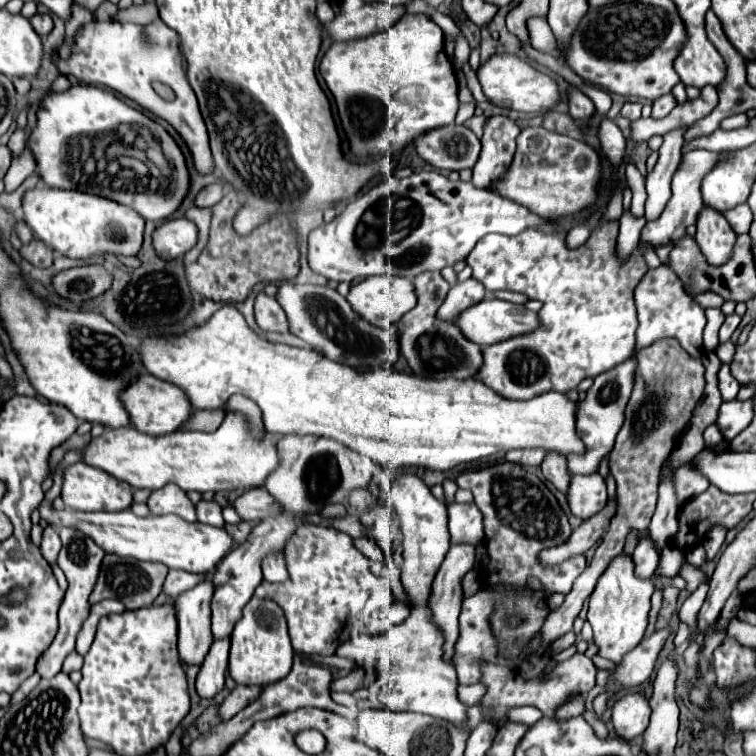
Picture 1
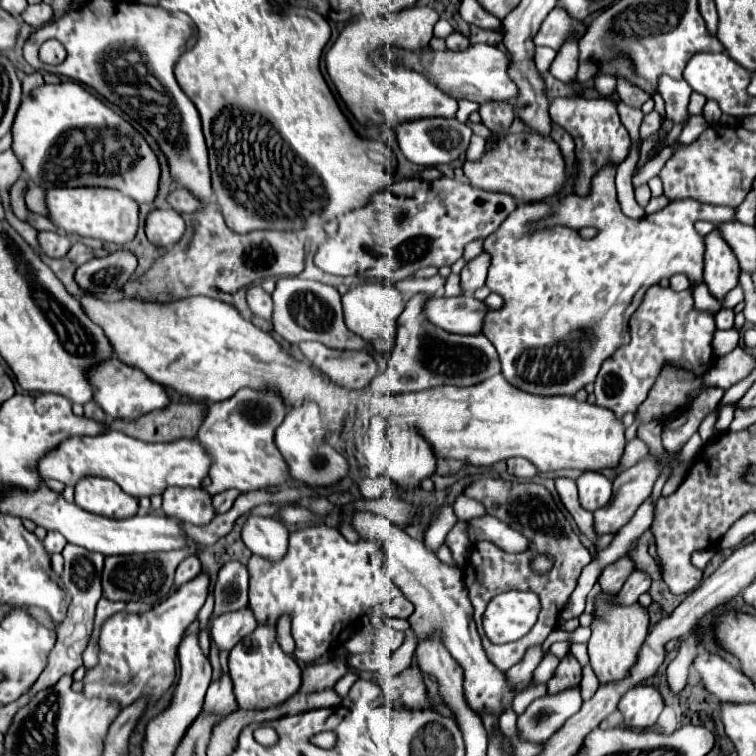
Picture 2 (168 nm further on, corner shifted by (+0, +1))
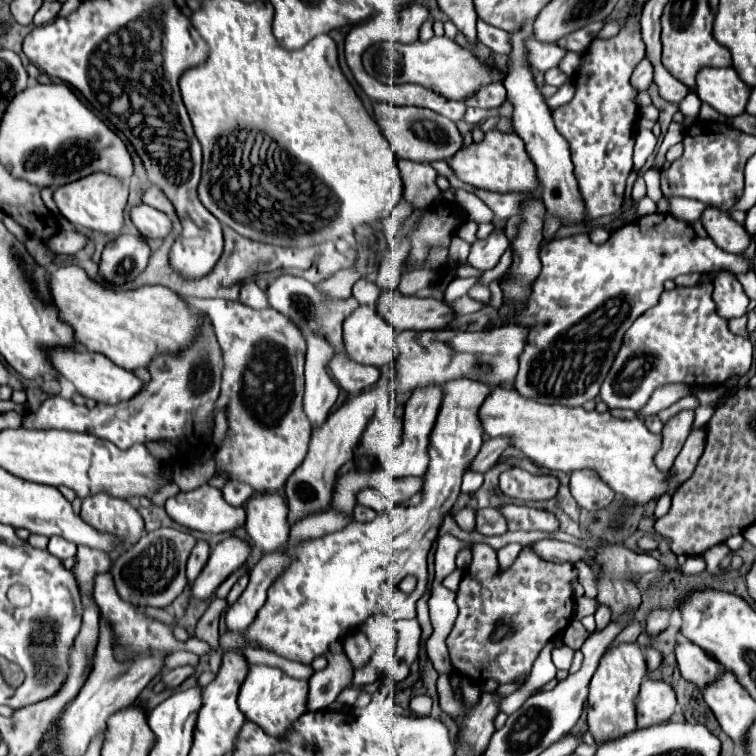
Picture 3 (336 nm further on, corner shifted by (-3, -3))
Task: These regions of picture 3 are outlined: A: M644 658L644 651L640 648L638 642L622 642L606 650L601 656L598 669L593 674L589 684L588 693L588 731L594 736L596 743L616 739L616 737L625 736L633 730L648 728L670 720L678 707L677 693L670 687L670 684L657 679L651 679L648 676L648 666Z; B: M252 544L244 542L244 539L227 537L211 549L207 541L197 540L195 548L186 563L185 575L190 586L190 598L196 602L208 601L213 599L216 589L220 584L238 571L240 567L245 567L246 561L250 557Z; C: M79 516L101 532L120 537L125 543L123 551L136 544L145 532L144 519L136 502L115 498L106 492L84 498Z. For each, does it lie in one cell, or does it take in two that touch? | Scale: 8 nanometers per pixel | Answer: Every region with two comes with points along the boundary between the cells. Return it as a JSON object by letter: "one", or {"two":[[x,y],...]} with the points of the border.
{"A":{"two":[[647,676],[640,682],[634,701],[637,728]]},"B":{"two":[[211,549],[203,568],[189,585]]},"C":"one"}

